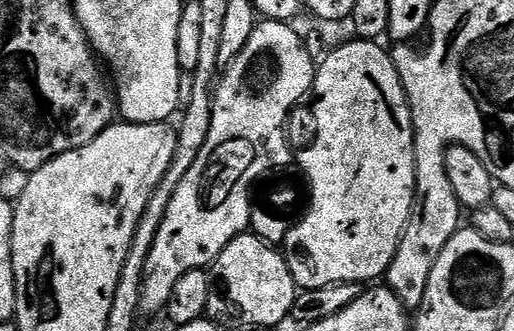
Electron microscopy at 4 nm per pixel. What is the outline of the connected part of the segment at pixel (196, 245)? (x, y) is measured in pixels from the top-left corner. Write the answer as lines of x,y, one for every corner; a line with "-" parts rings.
263,19
258,27
252,30
252,38
248,38
248,46
240,50
240,54
221,73
214,93
214,109
212,110
212,130
208,130
208,142
204,142
204,150
192,164
192,170
184,176
168,210
164,214
164,222
160,222
160,230
156,234
156,242
152,242
152,250
148,254
148,262
142,275
141,311
161,313
165,309
168,298
172,298
172,290
184,274
197,268
206,270
213,265
223,250
236,237
243,235
250,228
250,187
265,172
273,168
282,168
291,163
292,152
286,145
286,119
290,111
311,95
316,71
312,57
306,49
306,41
297,36
289,23

